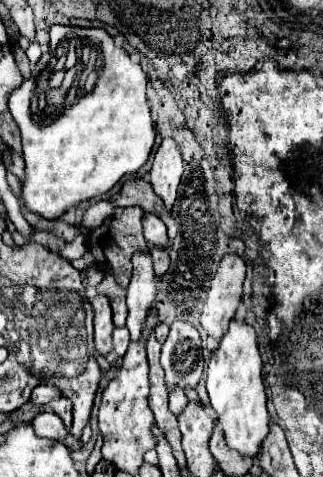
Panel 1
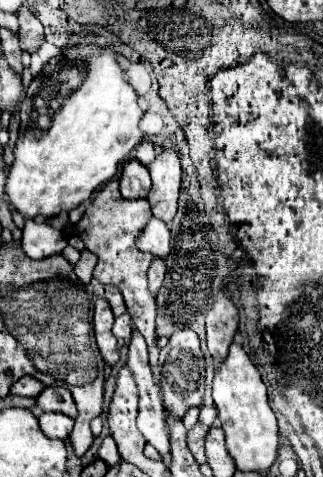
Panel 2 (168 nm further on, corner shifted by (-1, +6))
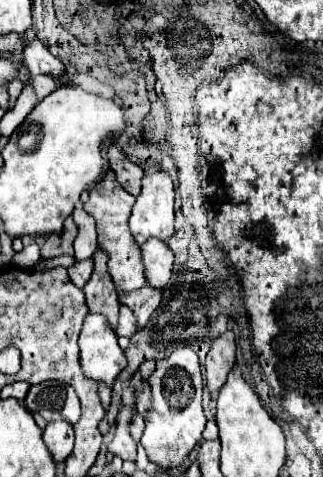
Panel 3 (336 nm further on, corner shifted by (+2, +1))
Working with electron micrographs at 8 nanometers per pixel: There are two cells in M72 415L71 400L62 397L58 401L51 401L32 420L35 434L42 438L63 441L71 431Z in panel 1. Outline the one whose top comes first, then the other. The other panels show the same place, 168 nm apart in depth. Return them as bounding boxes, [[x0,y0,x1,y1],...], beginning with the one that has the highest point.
[[47,397,73,432],[32,408,68,441]]

